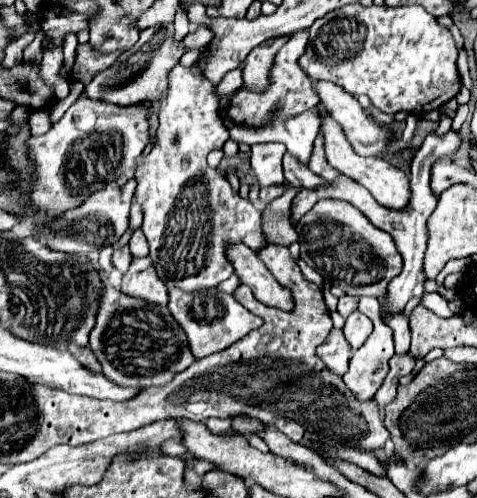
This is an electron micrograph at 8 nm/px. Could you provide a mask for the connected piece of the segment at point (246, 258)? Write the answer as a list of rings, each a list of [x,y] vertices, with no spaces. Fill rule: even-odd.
[[[228,243],[224,253],[234,267],[234,273],[240,277],[240,283],[248,285],[260,303],[290,311],[290,291],[282,289],[282,285],[274,281],[272,273],[266,269],[266,265],[262,265],[262,261],[258,261],[258,255],[252,249],[242,243]]]

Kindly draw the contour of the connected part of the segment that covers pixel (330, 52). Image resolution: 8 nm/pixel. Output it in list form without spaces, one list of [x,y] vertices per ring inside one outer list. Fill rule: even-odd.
[[[350,3],[328,13],[326,27],[314,25],[314,31],[308,51],[300,57],[304,73],[316,81],[332,81],[354,97],[368,95],[372,105],[384,113],[432,111],[460,91],[452,33],[420,5],[364,7]]]

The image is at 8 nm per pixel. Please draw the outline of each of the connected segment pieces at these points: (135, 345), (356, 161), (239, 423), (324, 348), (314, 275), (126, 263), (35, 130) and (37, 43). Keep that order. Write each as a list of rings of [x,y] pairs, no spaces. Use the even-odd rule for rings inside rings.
[[[108,285],[104,287],[94,333],[90,333],[90,349],[102,365],[102,373],[122,387],[160,387],[194,363],[186,335],[168,309],[126,297]]]
[[[324,115],[322,117],[322,123],[320,123],[320,135],[324,137],[324,149],[326,149],[326,161],[336,169],[340,171],[342,175],[346,177],[352,177],[354,181],[358,181],[360,185],[364,185],[370,195],[380,203],[380,205],[386,205],[386,207],[392,207],[392,209],[400,209],[402,205],[406,205],[408,197],[410,197],[410,189],[408,189],[408,175],[394,167],[392,163],[380,159],[380,157],[360,157],[352,145],[346,141],[346,137],[342,137],[342,129],[338,129],[336,121],[330,117],[330,115]]]
[[[234,415],[232,417],[232,429],[242,433],[242,435],[256,435],[258,431],[264,429],[264,423],[260,419],[254,419],[250,415]]]
[[[332,329],[328,339],[316,349],[316,355],[324,361],[326,369],[334,375],[344,375],[348,369],[350,349],[346,345],[346,339],[340,329]]]
[[[299,258],[297,261],[298,266],[300,267],[302,274],[304,277],[310,281],[318,285],[321,289],[323,289],[324,278],[316,269],[312,269],[312,267],[308,266],[304,260]]]
[[[124,245],[124,247],[120,247],[120,249],[114,251],[112,263],[114,263],[114,267],[116,267],[118,271],[122,271],[122,273],[128,271],[128,267],[130,267],[130,263],[132,263],[132,253],[130,253],[128,245]]]
[[[50,107],[46,109],[36,109],[30,113],[30,119],[28,119],[28,125],[32,129],[32,135],[42,135],[46,133],[50,127],[52,127],[52,121],[50,121]]]
[[[38,31],[36,39],[24,49],[26,63],[40,63],[42,61],[42,37],[44,37],[44,31]]]

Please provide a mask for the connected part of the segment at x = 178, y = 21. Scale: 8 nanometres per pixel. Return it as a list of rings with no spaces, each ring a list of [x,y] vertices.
[[[178,11],[175,15],[174,28],[175,28],[175,39],[182,39],[189,33],[188,17],[184,15],[182,11]]]

